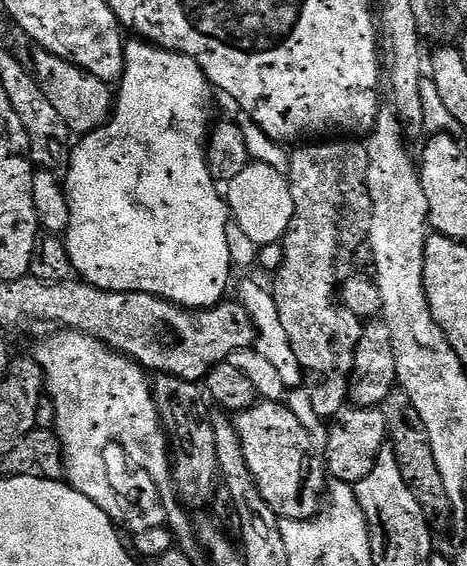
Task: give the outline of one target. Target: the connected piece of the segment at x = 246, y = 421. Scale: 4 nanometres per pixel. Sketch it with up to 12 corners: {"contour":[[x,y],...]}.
{"contour":[[286,405],[235,413],[246,466],[280,520],[310,520],[330,477]]}

